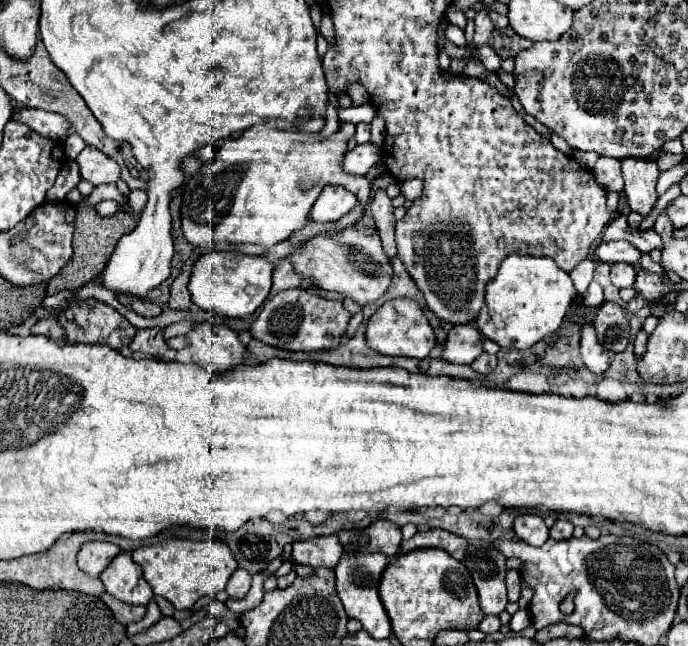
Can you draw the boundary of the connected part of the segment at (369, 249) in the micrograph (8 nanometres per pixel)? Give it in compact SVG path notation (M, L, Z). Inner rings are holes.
M352 226L334 236L316 236L288 258L302 278L310 278L318 288L340 292L360 306L378 300L392 282L392 262L386 258L376 230L370 228Z

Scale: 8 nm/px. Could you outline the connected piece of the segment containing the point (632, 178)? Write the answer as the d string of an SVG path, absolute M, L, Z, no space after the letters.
M626 158L622 160L622 172L626 182L624 192L630 208L646 218L654 210L654 204L658 200L656 180L660 176L660 170L656 162L642 158Z

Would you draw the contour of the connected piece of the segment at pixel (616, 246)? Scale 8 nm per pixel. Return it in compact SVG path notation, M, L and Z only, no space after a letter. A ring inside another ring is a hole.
M616 240L616 242L600 242L594 250L594 260L600 264L618 264L618 262L628 262L632 266L638 268L640 264L640 252L630 246L624 240Z

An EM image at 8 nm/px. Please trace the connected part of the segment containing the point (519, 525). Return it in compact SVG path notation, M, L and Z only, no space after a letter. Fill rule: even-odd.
M520 514L514 520L514 534L522 542L528 542L532 546L542 546L548 540L548 528L544 520L536 514Z

